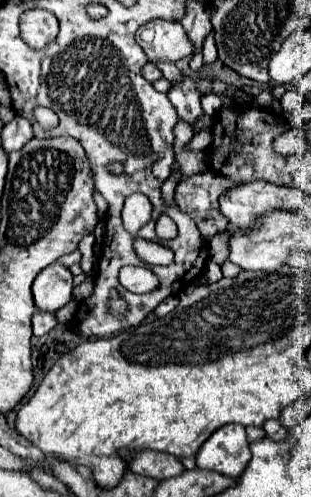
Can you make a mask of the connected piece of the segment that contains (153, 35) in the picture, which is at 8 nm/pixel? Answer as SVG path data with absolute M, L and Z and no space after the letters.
M155 19L137 31L137 43L147 53L149 61L179 61L193 53L193 43L187 39L181 23L173 19Z

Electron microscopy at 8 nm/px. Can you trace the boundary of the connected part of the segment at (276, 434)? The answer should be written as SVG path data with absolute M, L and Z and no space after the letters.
M269 419L269 421L265 421L263 429L265 429L267 437L269 437L269 439L275 439L275 441L285 439L285 437L287 437L287 433L289 433L289 431L287 431L287 429L277 421L277 419Z

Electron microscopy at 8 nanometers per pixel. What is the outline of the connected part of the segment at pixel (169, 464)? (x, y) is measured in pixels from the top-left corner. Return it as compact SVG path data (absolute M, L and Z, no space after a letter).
M139 451L129 455L129 469L139 475L153 477L157 481L177 477L185 471L183 463L179 457L169 455L169 453L159 453L159 451Z

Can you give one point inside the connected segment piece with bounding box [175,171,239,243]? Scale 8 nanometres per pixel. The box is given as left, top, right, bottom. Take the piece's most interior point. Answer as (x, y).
(197, 195)

